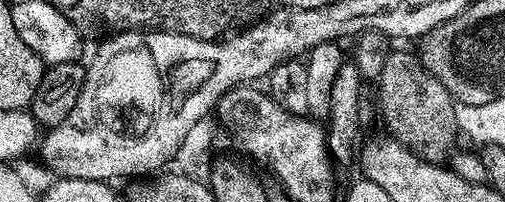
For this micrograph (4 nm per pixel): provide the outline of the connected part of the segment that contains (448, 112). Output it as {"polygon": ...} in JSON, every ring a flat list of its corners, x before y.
{"polygon":[[390,52,385,60,381,76,375,85,381,95,381,115,389,127,392,140,406,145,417,157,434,163,445,163,454,152,459,130,457,128,457,105,453,96,428,73,421,65,421,58,416,52]]}

